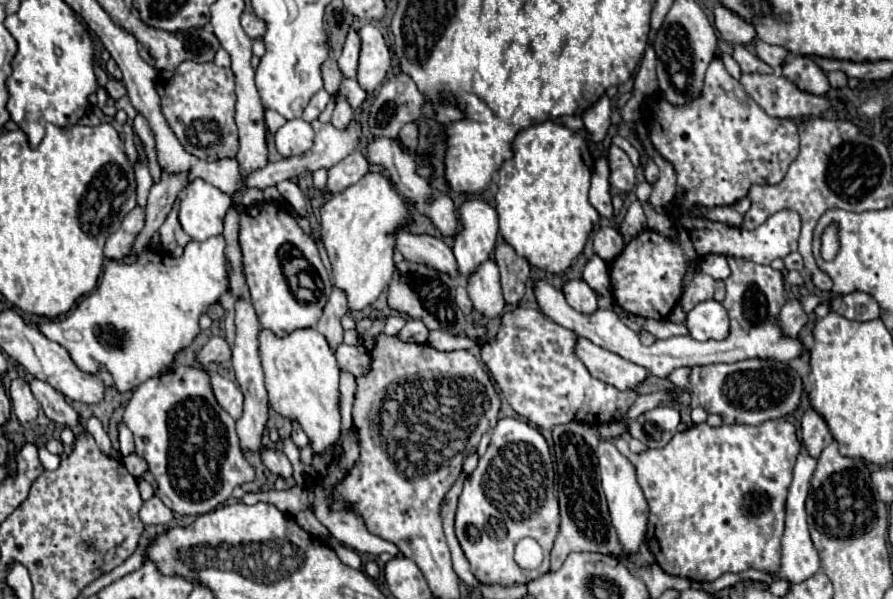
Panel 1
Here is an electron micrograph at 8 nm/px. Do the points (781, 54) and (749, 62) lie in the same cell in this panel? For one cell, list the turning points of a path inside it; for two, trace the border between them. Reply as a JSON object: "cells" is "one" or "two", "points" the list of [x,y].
{"cells":"two","points":[[751,46],[752,51],[763,62],[771,66],[774,73]]}

